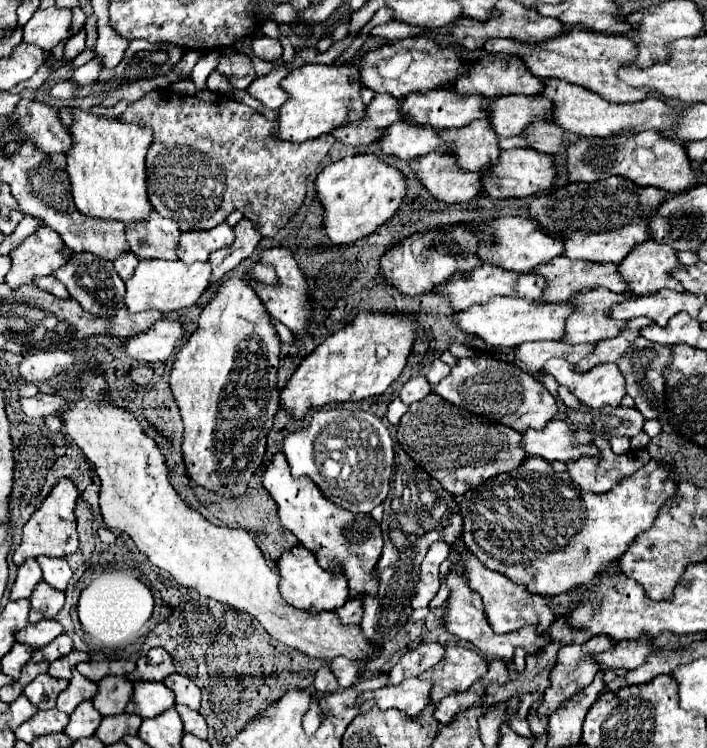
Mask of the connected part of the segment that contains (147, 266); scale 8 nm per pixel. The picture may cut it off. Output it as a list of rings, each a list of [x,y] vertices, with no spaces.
[[[140,260],[134,270],[134,276],[126,280],[126,296],[124,304],[130,312],[144,312],[144,310],[158,310],[158,312],[172,312],[180,308],[190,308],[198,302],[202,292],[208,288],[212,270],[208,262],[194,262],[186,266],[180,260]]]

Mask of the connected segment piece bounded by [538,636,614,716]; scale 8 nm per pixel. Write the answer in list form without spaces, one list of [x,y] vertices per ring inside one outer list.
[[[594,636],[594,638],[590,638],[586,644],[570,644],[570,646],[560,648],[560,652],[558,652],[558,662],[560,662],[560,664],[556,664],[554,670],[550,672],[550,682],[552,682],[552,684],[550,684],[550,686],[546,688],[546,692],[544,692],[544,702],[540,704],[538,714],[540,714],[540,716],[550,716],[550,714],[554,714],[554,710],[556,710],[562,702],[570,700],[574,694],[578,694],[578,692],[584,690],[588,684],[592,684],[596,672],[600,670],[600,664],[596,664],[596,660],[592,660],[592,652],[604,652],[604,650],[608,650],[612,644],[614,644],[614,640],[608,640],[606,636]]]

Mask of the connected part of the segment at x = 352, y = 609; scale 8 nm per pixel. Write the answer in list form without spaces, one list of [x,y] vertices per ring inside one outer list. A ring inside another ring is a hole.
[[[352,598],[342,608],[338,608],[336,614],[340,616],[340,620],[344,624],[360,624],[360,620],[362,620],[362,606],[364,604],[362,604],[360,598]]]

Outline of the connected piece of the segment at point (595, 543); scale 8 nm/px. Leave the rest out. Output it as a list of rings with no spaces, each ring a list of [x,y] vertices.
[[[526,456],[524,462],[522,462],[518,468],[514,468],[512,472],[504,472],[504,474],[492,476],[492,478],[484,480],[484,484],[480,484],[480,486],[468,490],[468,492],[460,498],[458,508],[460,508],[462,526],[464,526],[462,538],[464,538],[464,544],[470,548],[470,552],[472,552],[474,556],[478,556],[478,558],[484,562],[486,568],[492,568],[492,570],[496,570],[496,572],[502,572],[502,574],[508,576],[510,580],[528,586],[530,592],[536,592],[536,594],[542,594],[542,596],[558,596],[558,594],[570,592],[570,590],[574,590],[574,588],[586,588],[588,584],[592,584],[592,580],[594,580],[600,572],[604,572],[604,568],[608,568],[612,562],[616,562],[616,560],[628,550],[628,546],[632,544],[632,540],[634,540],[640,532],[644,532],[644,530],[648,530],[648,528],[652,526],[658,508],[660,508],[666,500],[670,500],[670,496],[674,496],[674,492],[676,492],[676,480],[674,480],[672,472],[670,472],[666,466],[656,464],[656,460],[650,460],[644,468],[640,468],[640,470],[636,470],[632,476],[624,478],[618,486],[614,486],[614,488],[608,490],[606,494],[590,494],[590,492],[584,492],[580,486],[576,486],[576,484],[570,480],[570,476],[568,476],[566,472],[554,472],[552,466],[550,466],[546,460],[542,460],[540,456]]]

